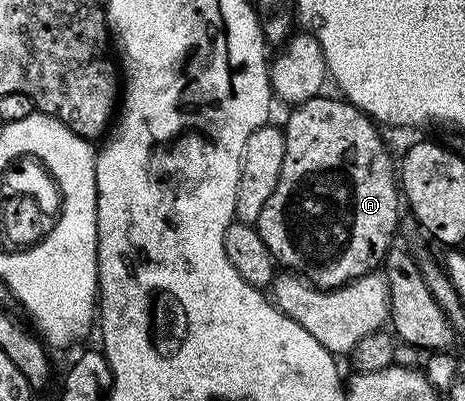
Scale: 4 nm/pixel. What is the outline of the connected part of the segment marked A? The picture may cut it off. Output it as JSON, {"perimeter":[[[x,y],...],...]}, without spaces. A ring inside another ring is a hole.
{"perimeter":[[[328,94],[316,96],[307,102],[296,105],[290,111],[293,113],[286,118],[285,124],[283,123],[285,133],[283,170],[279,174],[275,194],[271,194],[271,198],[267,198],[267,206],[263,206],[263,214],[259,214],[255,225],[263,238],[263,242],[267,242],[267,250],[271,250],[273,259],[290,271],[302,275],[317,288],[341,288],[342,285],[349,283],[351,279],[357,279],[376,271],[384,263],[386,254],[394,245],[395,240],[393,238],[399,226],[399,206],[401,207],[401,192],[397,183],[395,160],[389,157],[389,152],[385,149],[385,140],[381,137],[380,132],[382,129],[370,117],[366,116],[360,108],[350,104],[344,98],[334,96],[328,96]]]}

